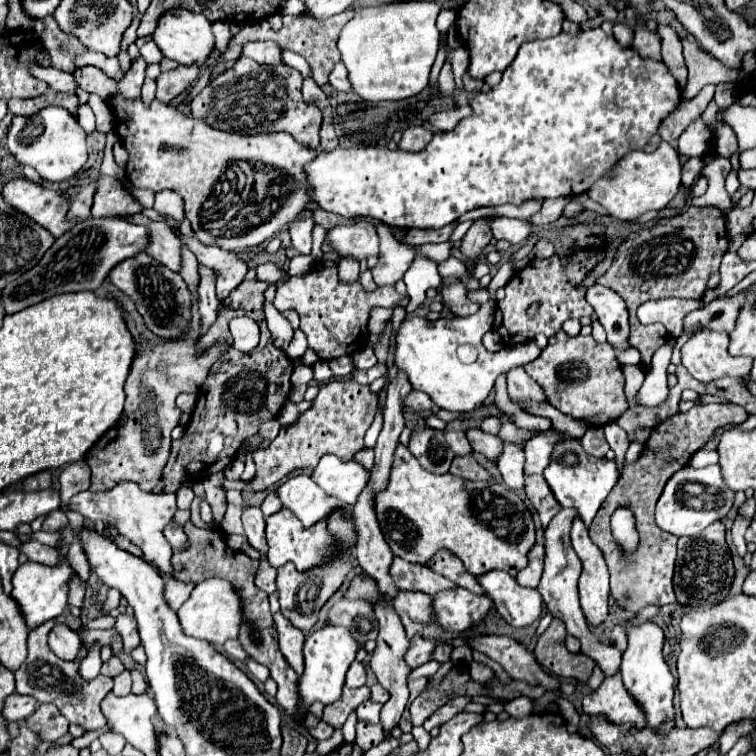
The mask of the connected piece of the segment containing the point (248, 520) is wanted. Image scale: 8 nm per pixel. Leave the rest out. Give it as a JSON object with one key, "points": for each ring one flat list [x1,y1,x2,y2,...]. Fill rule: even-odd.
{"points":[[247,507,243,509,243,527,245,535,253,549,257,549,261,555,267,553,267,539,265,539,265,519,261,515,259,507]]}

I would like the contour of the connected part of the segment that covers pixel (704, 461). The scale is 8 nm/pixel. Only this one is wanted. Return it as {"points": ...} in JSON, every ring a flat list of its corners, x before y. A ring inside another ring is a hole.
{"points":[[699,451,692,455,689,465,692,467,705,467,711,464,717,464,719,455,717,451]]}

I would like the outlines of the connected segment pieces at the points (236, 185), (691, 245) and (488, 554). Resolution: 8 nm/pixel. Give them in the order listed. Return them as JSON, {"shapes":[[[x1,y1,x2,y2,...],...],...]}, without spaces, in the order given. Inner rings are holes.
{"shapes":[[[97,67,75,69,73,77,81,89,99,95,113,111,117,133,129,153,129,181,137,189,177,191,185,201,185,217,191,221,195,237,201,243,229,251,261,247,277,229,295,221,305,209,309,197,305,193,303,167,315,159,317,153,305,149,289,133,227,133,207,125,203,119,183,113,171,103,155,99,145,105,141,97,125,99,119,95,117,83],[117,107,119,111,115,111],[253,163,283,163,283,171,267,167,271,179,267,179,265,187,257,187,259,173],[217,177,221,179,217,181],[205,197,209,199,205,201]],[[689,207,685,213,671,219,659,219,655,227,631,233,615,251,613,265,595,283,607,285,623,297,629,309,631,345,641,351,643,367,651,363,651,355,667,339,667,329,659,323,641,325,635,317,641,301,663,297,687,297,699,299,705,293,705,283,713,271,719,269,723,255,727,253,729,235,725,229,725,213,715,207]],[[399,445,395,451,389,487,375,497,375,509,387,545,397,557,409,563,429,565,429,561,437,551,447,549,455,557,459,557,465,569,475,577,493,569,501,569,505,573,511,573,511,577,515,577,523,567,527,567,529,551,535,545,535,525,531,513,515,491,507,489,507,485,491,481,467,481,451,473,433,475,425,471,419,465,419,461,409,453,409,449,403,445]]]}

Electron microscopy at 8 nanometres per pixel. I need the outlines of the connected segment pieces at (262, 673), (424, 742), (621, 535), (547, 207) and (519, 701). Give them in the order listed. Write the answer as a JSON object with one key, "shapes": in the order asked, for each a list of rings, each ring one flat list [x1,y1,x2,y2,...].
{"shapes":[[[247,659,247,667,249,667,249,671,259,679,259,681,267,681,269,677,271,677,271,673,269,673,269,669,267,667,263,667,261,663,257,663,257,661,253,661,253,659]],[[422,726,413,727,411,733,420,751,425,750,432,739,431,735]],[[621,507,613,513,611,519,611,529,613,529,613,537,615,541,629,553,637,547,637,531,635,531,635,517,631,513,631,509]],[[559,197,559,199,547,199,543,201,543,209,531,217,531,223,535,227,541,227,541,225,549,225,553,221,557,221,561,217,561,211,563,207,569,203,569,197]],[[517,697,509,703,505,703,505,711,511,717,527,717,533,713,533,701,529,701,527,697]]]}

